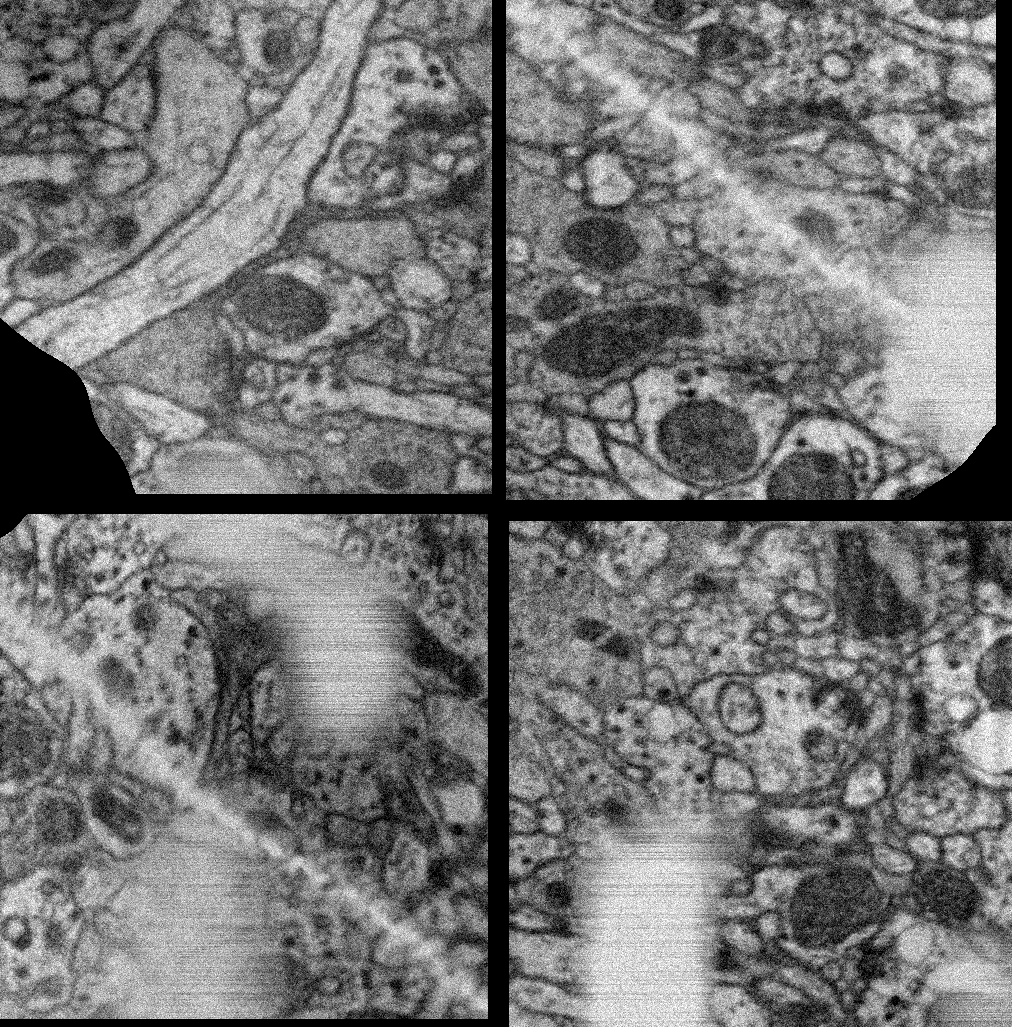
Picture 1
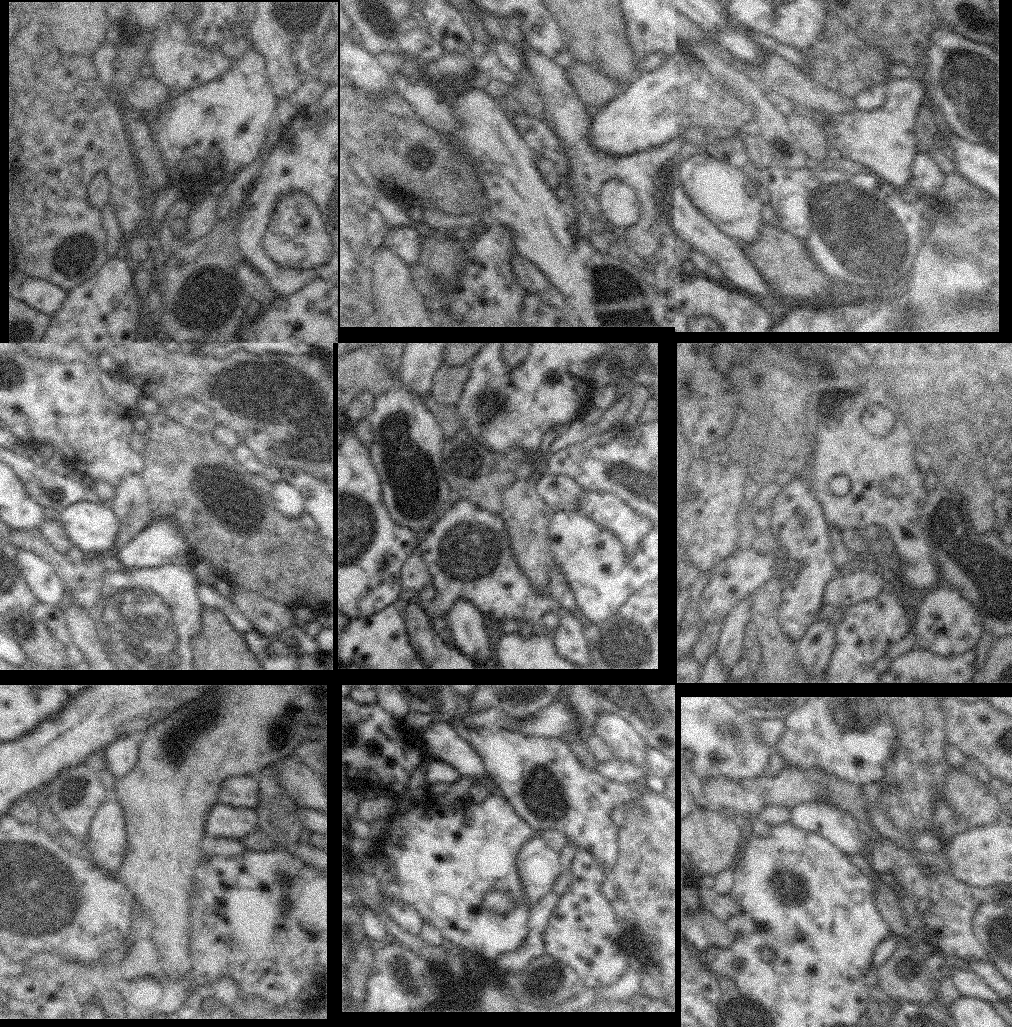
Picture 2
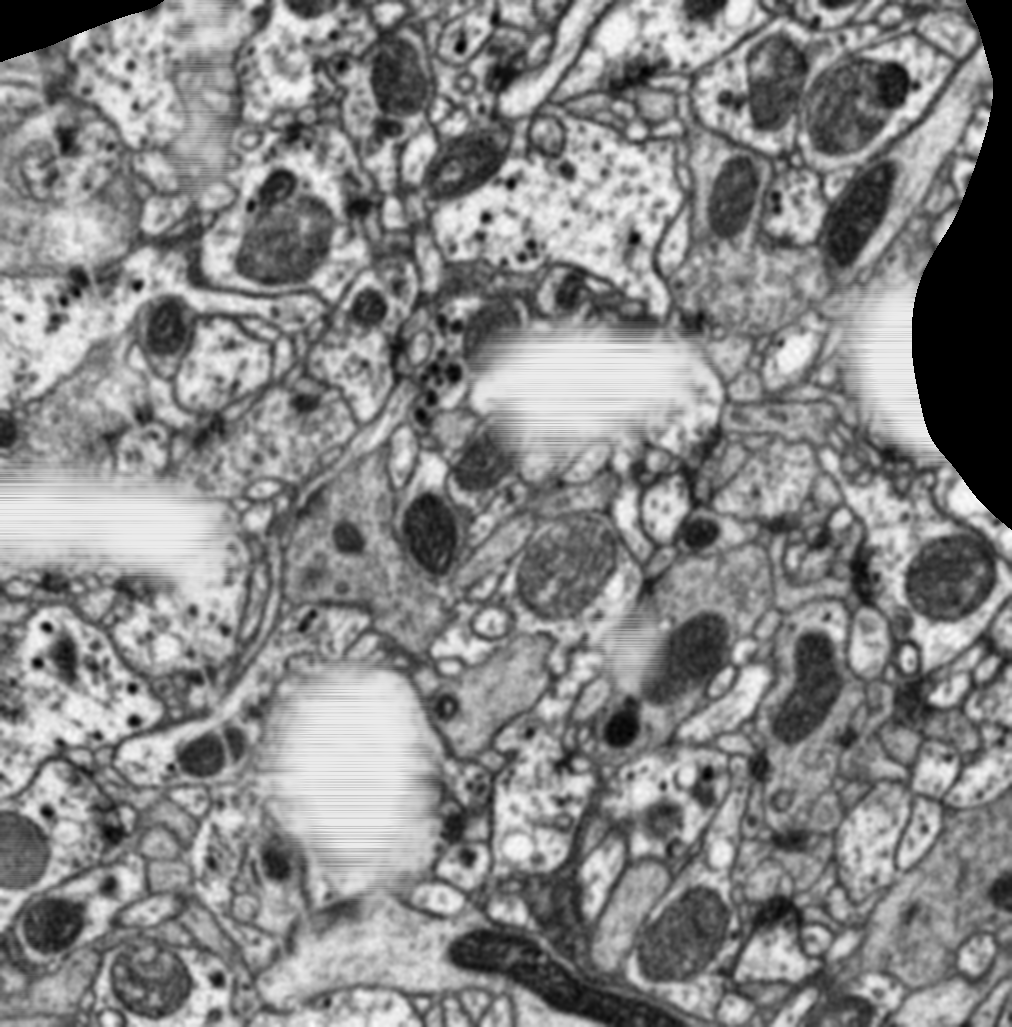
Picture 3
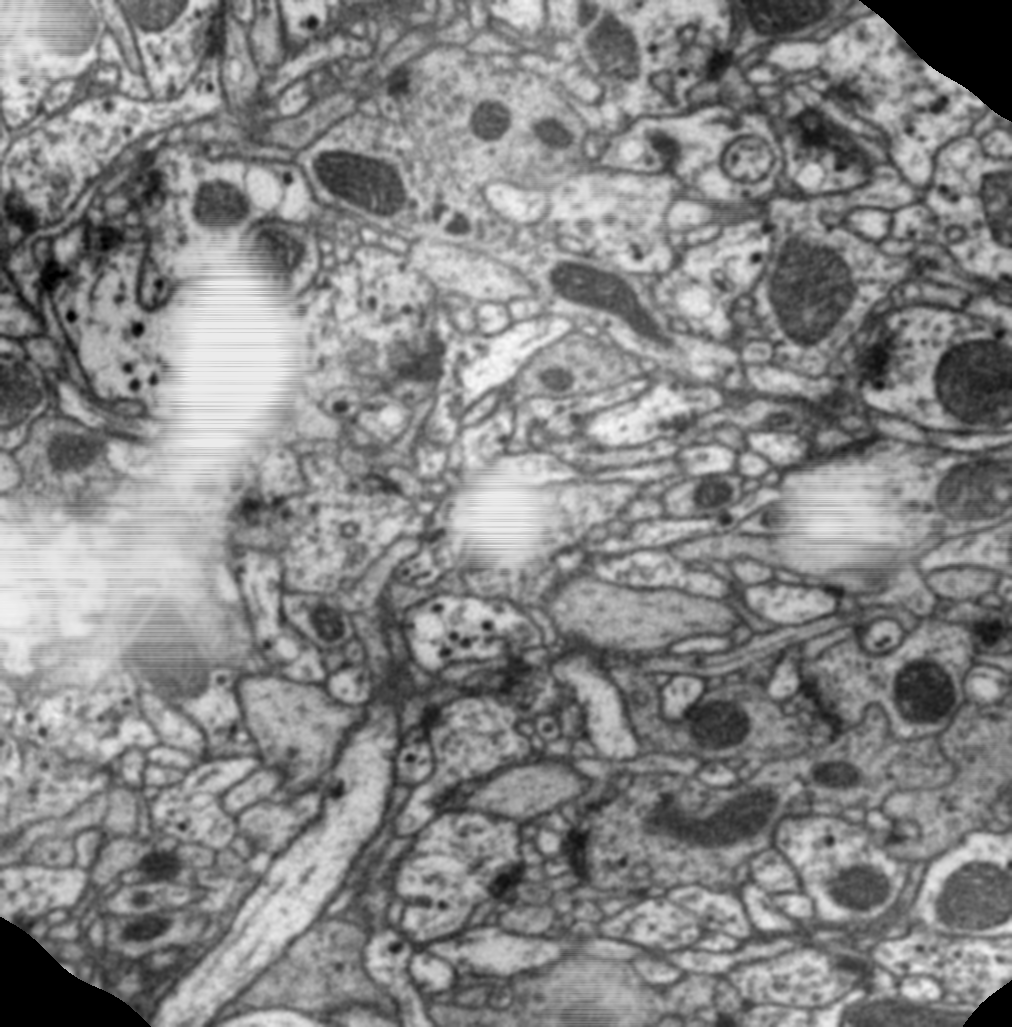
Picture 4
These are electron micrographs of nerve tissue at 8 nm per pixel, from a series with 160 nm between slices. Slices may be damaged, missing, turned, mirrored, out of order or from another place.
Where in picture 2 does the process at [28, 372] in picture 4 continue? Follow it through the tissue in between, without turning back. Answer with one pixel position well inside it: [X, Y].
[469, 554]

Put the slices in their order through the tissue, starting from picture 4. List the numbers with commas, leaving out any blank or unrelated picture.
4, 1, 2, 3

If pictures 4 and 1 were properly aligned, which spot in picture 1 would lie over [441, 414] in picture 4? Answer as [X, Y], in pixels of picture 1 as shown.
[418, 882]

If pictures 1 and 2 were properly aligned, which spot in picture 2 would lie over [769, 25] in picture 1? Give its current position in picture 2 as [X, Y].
[970, 940]

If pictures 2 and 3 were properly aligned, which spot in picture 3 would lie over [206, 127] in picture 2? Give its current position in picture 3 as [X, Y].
[68, 684]

